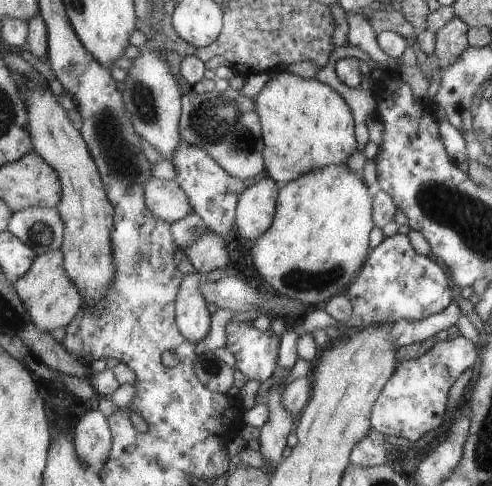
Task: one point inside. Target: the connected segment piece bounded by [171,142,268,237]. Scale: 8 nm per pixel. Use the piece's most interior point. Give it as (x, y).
(213, 193)

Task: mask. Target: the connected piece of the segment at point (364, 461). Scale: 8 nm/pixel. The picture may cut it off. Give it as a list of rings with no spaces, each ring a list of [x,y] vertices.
[[[371,429],[350,453],[349,460],[354,466],[372,467],[387,462],[389,450],[385,436]]]

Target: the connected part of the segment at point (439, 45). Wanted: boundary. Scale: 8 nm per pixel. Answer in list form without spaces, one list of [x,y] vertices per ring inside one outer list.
[[[455,16],[445,26],[435,32],[436,44],[434,54],[439,66],[444,70],[450,68],[465,48],[469,47],[468,26]]]

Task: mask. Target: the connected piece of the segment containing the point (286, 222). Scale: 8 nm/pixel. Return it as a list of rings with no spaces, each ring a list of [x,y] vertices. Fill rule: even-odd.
[[[347,164],[316,168],[296,180],[281,184],[274,220],[270,228],[253,242],[252,264],[257,276],[270,284],[278,295],[299,300],[311,308],[323,307],[329,298],[346,292],[370,252],[370,233],[375,225],[372,197],[373,189]]]

